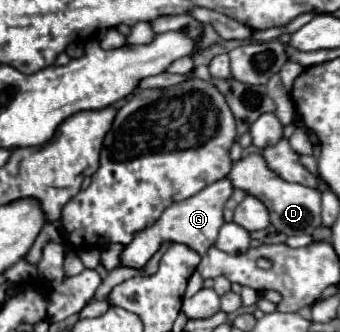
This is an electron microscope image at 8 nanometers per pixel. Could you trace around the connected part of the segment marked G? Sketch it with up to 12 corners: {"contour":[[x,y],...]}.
{"contour":[[219,179],[135,233],[119,267],[143,269],[163,243],[199,255],[215,243],[225,201]]}

